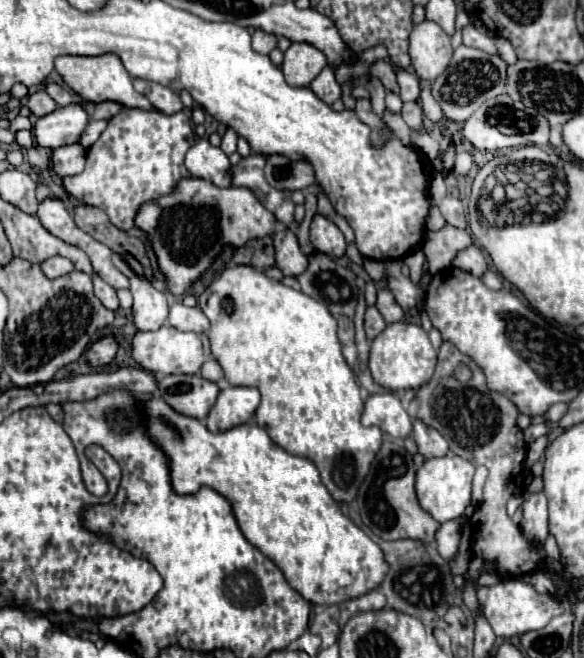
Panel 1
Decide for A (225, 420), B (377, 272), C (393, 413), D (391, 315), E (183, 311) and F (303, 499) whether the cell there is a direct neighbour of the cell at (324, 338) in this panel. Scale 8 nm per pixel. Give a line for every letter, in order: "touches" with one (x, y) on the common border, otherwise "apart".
A: touches (249, 386)
B: apart
C: touches (370, 425)
D: apart
E: touches (205, 315)
F: touches (303, 457)

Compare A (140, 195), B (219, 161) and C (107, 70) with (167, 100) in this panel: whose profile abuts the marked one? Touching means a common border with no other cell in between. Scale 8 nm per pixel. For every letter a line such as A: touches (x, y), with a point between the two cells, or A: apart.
A: touches (169, 114)
B: apart
C: touches (146, 97)

